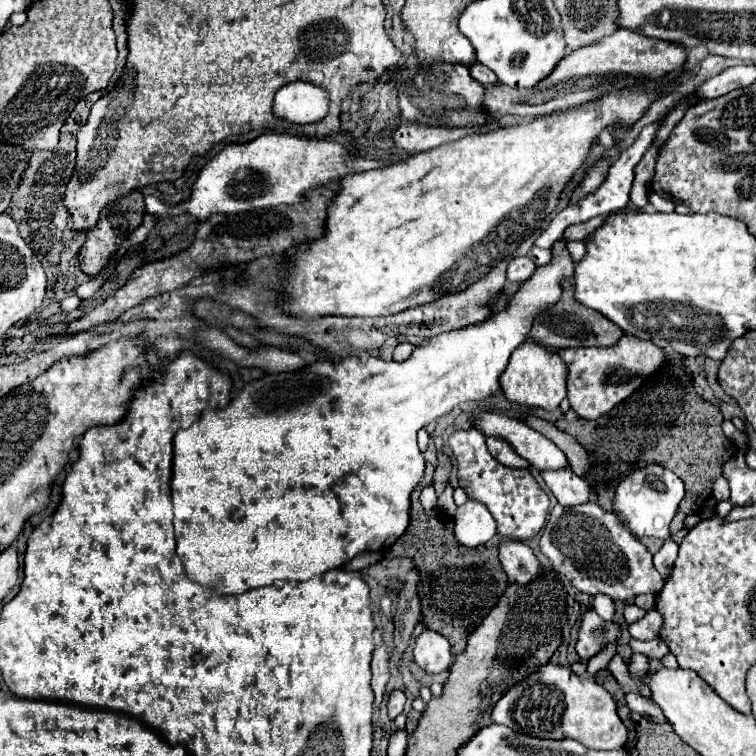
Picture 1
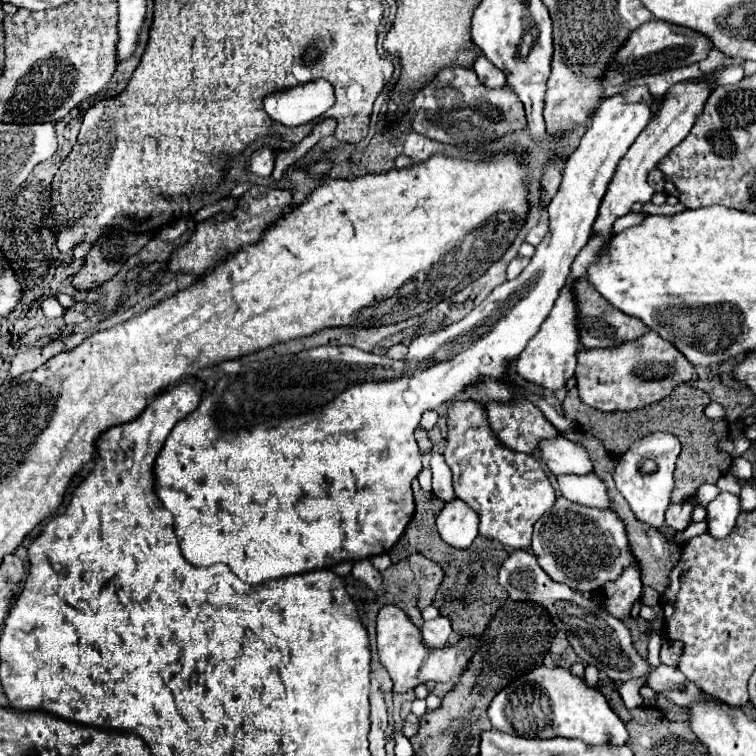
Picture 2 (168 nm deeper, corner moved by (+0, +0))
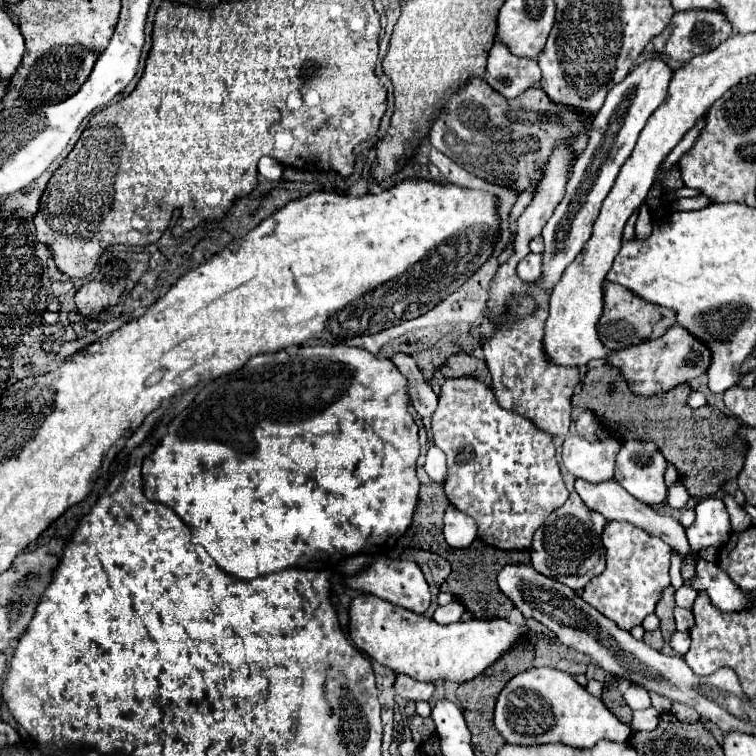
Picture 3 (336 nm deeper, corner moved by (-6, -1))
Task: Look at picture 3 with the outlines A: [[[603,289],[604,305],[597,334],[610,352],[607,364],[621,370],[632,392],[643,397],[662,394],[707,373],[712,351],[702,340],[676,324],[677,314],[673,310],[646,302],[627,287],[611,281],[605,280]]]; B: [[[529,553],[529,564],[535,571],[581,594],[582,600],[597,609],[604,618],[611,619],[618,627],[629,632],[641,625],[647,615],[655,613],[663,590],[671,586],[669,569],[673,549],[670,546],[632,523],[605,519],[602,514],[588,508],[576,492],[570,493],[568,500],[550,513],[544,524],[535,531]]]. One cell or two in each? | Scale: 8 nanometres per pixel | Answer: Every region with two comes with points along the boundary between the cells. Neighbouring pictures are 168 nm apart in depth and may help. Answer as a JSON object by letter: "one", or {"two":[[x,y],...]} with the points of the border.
{"A":{"two":[[675,324],[656,338],[631,344],[610,353]]},"B":{"two":[[606,519],[600,536],[605,566],[581,589],[581,593]]}}

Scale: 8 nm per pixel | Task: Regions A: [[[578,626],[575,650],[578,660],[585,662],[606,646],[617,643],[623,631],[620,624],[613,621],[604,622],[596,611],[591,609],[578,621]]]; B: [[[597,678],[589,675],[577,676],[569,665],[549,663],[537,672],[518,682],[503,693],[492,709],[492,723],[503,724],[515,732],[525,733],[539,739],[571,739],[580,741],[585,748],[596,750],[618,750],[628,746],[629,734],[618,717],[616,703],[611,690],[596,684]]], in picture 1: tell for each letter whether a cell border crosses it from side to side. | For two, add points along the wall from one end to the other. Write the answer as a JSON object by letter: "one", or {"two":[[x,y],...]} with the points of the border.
{"A":"one","B":"one"}

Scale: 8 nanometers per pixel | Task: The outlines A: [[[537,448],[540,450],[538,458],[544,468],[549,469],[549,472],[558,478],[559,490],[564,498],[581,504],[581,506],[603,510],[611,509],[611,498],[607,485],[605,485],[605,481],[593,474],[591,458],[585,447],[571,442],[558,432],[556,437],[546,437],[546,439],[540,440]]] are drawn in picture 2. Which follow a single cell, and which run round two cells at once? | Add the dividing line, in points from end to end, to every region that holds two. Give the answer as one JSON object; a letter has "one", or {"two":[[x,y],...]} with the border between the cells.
{"A":{"two":[[592,473],[568,473],[556,476]]}}

